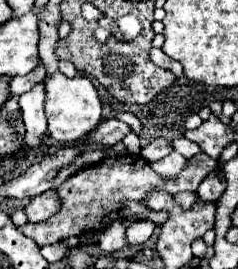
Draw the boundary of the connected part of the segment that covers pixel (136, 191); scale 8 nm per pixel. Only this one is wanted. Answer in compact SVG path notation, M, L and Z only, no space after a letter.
M199 153L193 159L189 159L185 169L177 177L163 179L153 169L149 169L149 163L143 161L141 155L105 157L103 161L77 171L61 185L61 189L57 189L61 197L61 209L53 217L49 217L43 223L25 223L23 227L19 227L19 231L31 237L39 247L43 247L43 245L57 243L63 237L105 229L111 221L117 221L117 219L135 217L135 219L149 219L161 225L161 221L167 219L167 211L149 211L149 207L145 205L145 197L151 191L167 191L171 195L181 191L195 191L199 183L215 167L217 167L217 161L213 161L205 153Z

